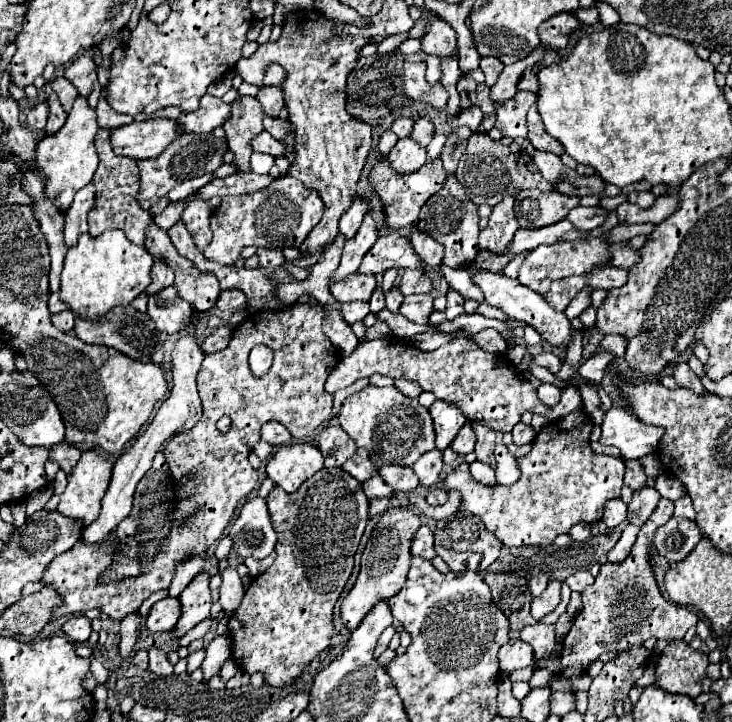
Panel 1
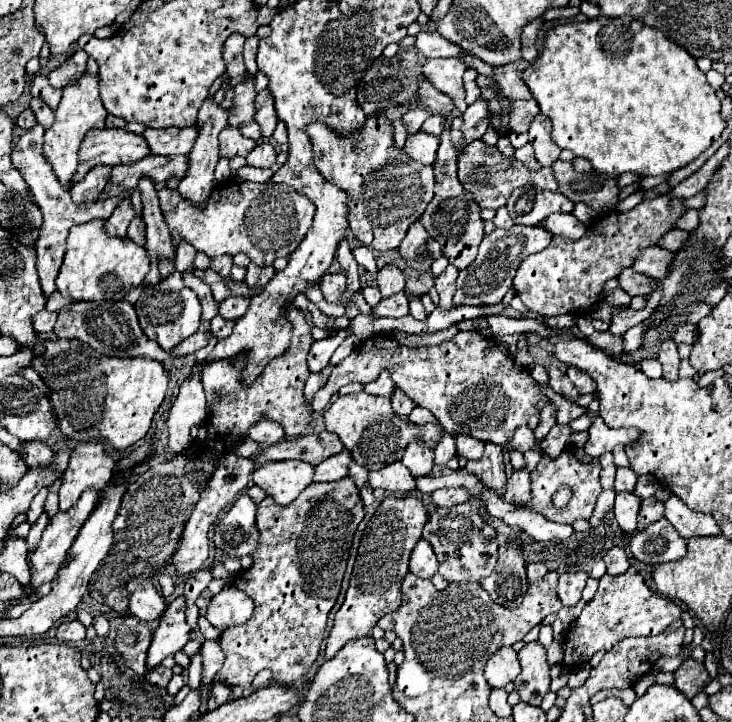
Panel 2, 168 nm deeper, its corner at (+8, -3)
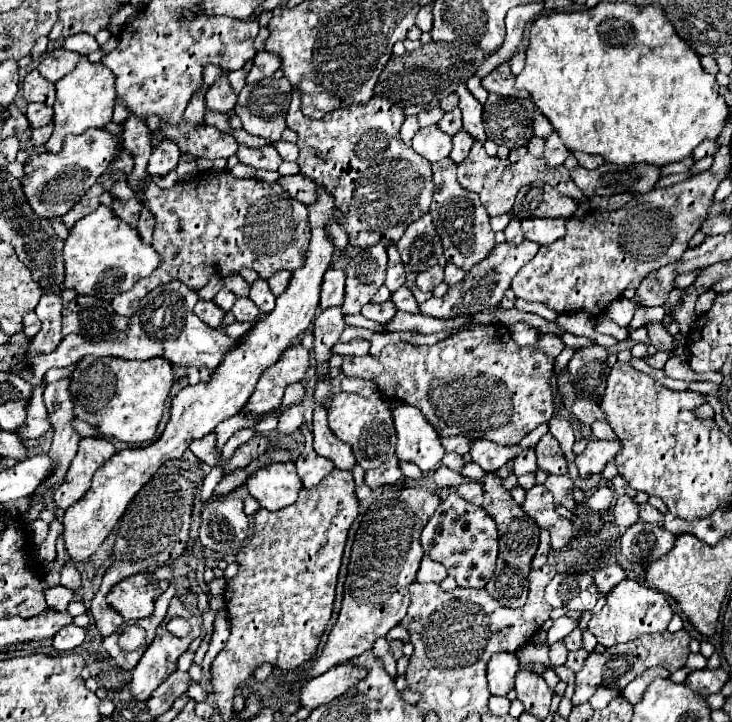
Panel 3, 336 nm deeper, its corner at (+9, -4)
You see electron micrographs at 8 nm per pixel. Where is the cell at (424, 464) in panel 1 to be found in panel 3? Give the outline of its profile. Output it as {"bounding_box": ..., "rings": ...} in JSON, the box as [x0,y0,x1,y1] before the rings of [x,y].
{"bounding_box":[393,404,445,472],"rings":[[[397,404],[393,408],[393,420],[397,430],[397,458],[417,464],[423,472],[433,470],[445,450],[421,410],[409,404]]]}

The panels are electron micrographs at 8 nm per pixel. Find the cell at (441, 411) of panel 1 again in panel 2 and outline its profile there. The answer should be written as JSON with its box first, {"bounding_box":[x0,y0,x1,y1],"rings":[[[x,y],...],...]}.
{"bounding_box":[434,433,456,465],"rings":[[[444,433],[444,437],[440,439],[440,443],[436,445],[434,453],[436,453],[436,459],[434,459],[434,461],[436,461],[438,465],[448,463],[452,457],[456,457],[456,439],[454,439],[452,435],[446,435],[446,433]]]}

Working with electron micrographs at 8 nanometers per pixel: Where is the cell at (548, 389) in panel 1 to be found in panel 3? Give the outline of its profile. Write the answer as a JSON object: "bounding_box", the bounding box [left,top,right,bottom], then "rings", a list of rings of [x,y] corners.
{"bounding_box":[515,448,537,476],"rings":[[[527,448],[525,452],[521,452],[517,458],[515,458],[515,474],[521,476],[521,474],[527,474],[527,472],[535,472],[537,470],[537,462],[535,462],[535,448]]]}

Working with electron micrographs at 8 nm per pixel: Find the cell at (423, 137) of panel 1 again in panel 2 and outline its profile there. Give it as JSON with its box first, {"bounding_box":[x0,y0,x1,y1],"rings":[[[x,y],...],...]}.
{"bounding_box":[422,115,446,135],"rings":[[[432,115],[432,117],[422,125],[422,131],[432,133],[432,135],[440,135],[440,133],[444,131],[444,125],[446,125],[446,117],[444,117],[444,115]]]}

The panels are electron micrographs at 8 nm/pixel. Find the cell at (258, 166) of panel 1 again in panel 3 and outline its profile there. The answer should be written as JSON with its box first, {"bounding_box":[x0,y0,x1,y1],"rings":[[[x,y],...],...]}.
{"bounding_box":[237,144,283,172],"rings":[[[241,144],[239,150],[237,150],[237,156],[239,156],[239,162],[243,162],[247,166],[253,166],[255,170],[263,168],[263,170],[273,170],[275,172],[279,168],[279,164],[283,162],[273,144],[257,148],[257,150]]]}

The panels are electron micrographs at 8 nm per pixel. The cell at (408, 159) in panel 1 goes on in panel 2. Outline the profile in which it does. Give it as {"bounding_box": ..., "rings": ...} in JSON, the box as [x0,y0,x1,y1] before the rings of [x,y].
{"bounding_box":[404,133,440,163],"rings":[[[416,133],[416,135],[408,135],[406,139],[406,145],[404,145],[404,151],[414,159],[414,161],[420,161],[420,163],[434,163],[436,159],[436,151],[438,151],[438,143],[440,139],[436,135],[430,135],[430,133]]]}

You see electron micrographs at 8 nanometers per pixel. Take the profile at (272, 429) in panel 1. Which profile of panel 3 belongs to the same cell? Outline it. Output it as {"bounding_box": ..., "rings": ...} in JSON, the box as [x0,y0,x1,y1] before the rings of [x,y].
{"bounding_box":[275,404,303,434],"rings":[[[297,404],[297,406],[291,406],[287,410],[283,410],[283,414],[279,416],[279,424],[275,428],[275,432],[279,434],[291,434],[295,432],[303,422],[303,406]]]}

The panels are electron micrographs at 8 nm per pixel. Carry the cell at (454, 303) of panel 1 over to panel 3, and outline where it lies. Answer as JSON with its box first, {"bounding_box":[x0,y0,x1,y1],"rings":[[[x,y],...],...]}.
{"bounding_box":[445,262,465,288],"rings":[[[447,262],[447,266],[445,266],[445,282],[447,282],[449,288],[455,286],[457,282],[461,282],[463,276],[465,276],[465,272],[461,268],[457,268],[457,266],[453,266],[453,264]]]}

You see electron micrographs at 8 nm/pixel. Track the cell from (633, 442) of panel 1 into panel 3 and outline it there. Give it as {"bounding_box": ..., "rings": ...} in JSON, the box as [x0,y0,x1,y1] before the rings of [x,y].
{"bounding_box":[575,440,621,478],"rings":[[[589,440],[585,452],[575,458],[579,476],[585,478],[587,474],[603,472],[605,464],[611,462],[619,450],[621,450],[621,440]]]}

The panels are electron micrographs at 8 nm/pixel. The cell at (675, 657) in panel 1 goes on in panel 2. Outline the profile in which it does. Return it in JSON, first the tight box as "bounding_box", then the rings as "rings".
{"bounding_box":[674,659,710,699],"rings":[[[686,659],[676,671],[676,683],[674,687],[682,691],[688,699],[692,699],[696,693],[704,691],[704,687],[710,683],[710,675],[706,667],[694,659]]]}

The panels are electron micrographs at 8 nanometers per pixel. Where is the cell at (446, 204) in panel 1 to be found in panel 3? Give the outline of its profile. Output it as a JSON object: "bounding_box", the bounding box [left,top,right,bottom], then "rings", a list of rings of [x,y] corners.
{"bounding_box":[429,158,495,272],"rings":[[[451,158],[433,164],[433,182],[435,182],[435,194],[429,214],[433,218],[437,234],[441,236],[445,258],[447,262],[467,272],[473,264],[481,262],[495,244],[495,232],[489,226],[489,214],[485,212],[477,194],[461,188],[461,184],[457,182],[457,166],[453,164]]]}

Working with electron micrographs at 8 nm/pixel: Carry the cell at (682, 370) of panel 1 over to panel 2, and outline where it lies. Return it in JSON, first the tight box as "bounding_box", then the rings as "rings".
{"bounding_box":[658,339,680,381],"rings":[[[666,339],[660,343],[658,347],[658,361],[662,363],[664,367],[664,379],[668,381],[674,381],[678,377],[678,363],[680,363],[680,357],[678,357],[678,349],[676,349],[676,343],[672,339]]]}

